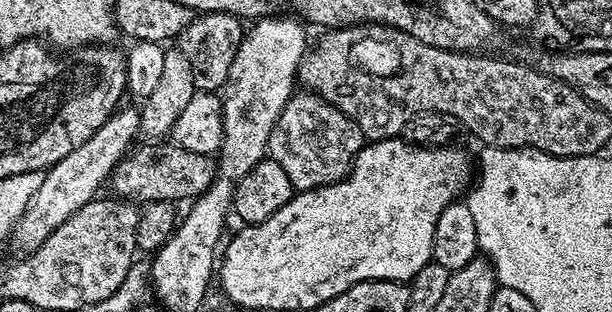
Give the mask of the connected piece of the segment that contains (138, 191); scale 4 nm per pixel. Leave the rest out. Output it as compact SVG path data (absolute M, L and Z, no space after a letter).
M144 143L144 146L133 148L128 156L116 166L115 173L110 178L110 185L116 188L115 196L127 199L133 203L147 203L149 201L175 201L177 203L191 202L202 196L207 188L214 183L217 162L207 153L195 153L183 149L181 145L171 143Z

